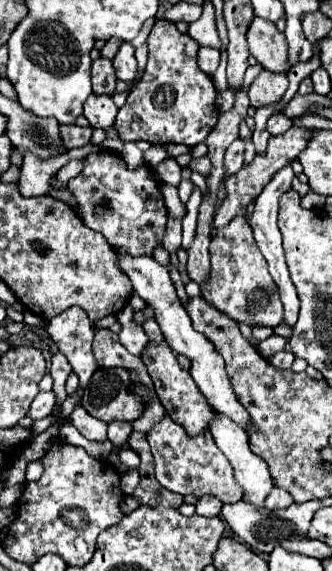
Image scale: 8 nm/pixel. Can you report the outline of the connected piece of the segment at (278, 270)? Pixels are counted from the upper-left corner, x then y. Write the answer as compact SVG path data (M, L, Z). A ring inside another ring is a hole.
M291 164L285 166L283 170L279 170L273 180L263 188L263 192L259 194L259 198L255 200L255 210L253 214L249 216L249 226L253 230L253 238L259 246L259 250L263 252L265 260L267 260L267 266L269 266L269 274L273 276L277 288L279 288L279 298L283 302L283 320L287 326L295 326L297 322L297 316L299 316L299 298L297 298L297 292L295 292L295 286L289 278L289 270L287 270L287 264L285 264L285 254L283 254L283 246L281 246L281 232L277 228L277 202L279 202L279 196L287 190L291 190L291 182L293 182L295 174L291 170Z

